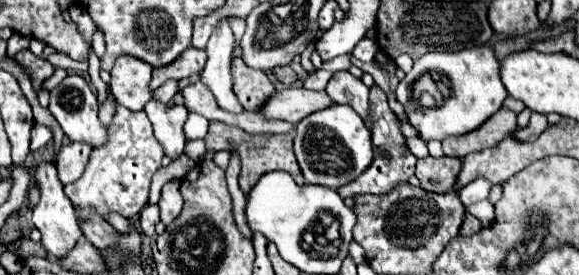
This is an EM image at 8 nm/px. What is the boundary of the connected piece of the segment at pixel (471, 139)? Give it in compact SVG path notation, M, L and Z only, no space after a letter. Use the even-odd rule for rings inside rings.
M501 107L493 117L489 117L489 121L485 121L485 125L481 125L481 129L461 137L445 137L443 153L451 157L465 157L471 151L481 151L497 145L501 139L513 133L513 129L517 129L517 113Z

